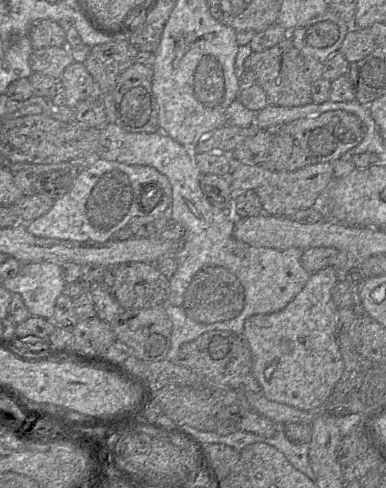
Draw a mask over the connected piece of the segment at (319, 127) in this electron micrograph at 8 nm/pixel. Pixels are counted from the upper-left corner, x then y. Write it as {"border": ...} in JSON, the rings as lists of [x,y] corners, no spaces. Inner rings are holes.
{"border":[[[344,110],[301,118],[274,130],[269,155],[262,165],[274,171],[296,171],[314,164],[335,162],[356,147],[365,134],[366,126],[361,119]]]}

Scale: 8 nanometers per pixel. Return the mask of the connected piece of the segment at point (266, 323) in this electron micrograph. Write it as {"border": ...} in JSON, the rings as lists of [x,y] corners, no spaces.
{"border":[[[335,268],[311,273],[302,291],[281,311],[246,319],[243,335],[252,355],[252,374],[269,400],[320,412],[344,372],[337,337],[338,311],[332,289],[341,278]]]}

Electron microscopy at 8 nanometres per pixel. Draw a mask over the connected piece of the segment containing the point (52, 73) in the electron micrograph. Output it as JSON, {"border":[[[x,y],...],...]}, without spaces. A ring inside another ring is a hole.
{"border":[[[53,46],[34,49],[29,57],[33,72],[60,80],[64,70],[74,62],[67,46]]]}

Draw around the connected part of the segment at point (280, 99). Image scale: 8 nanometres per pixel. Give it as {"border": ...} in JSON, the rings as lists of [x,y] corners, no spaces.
{"border":[[[289,37],[262,52],[252,52],[245,60],[244,68],[255,73],[256,83],[266,93],[269,105],[298,107],[312,103],[312,83],[305,78],[304,57]]]}

